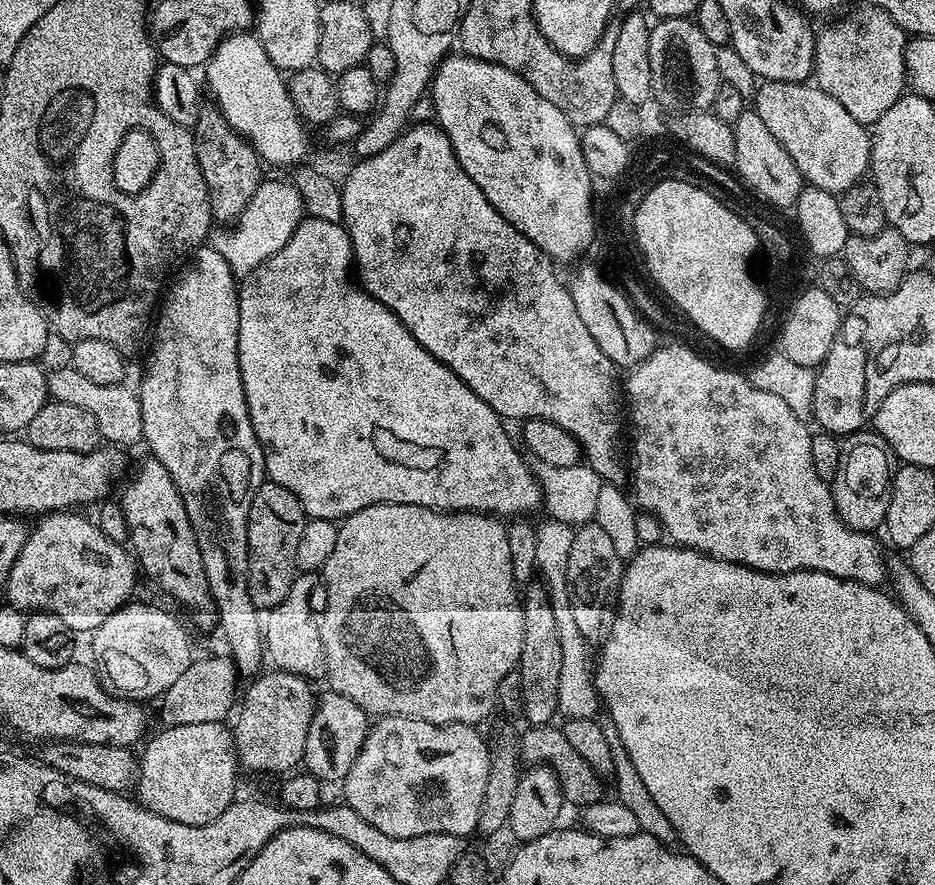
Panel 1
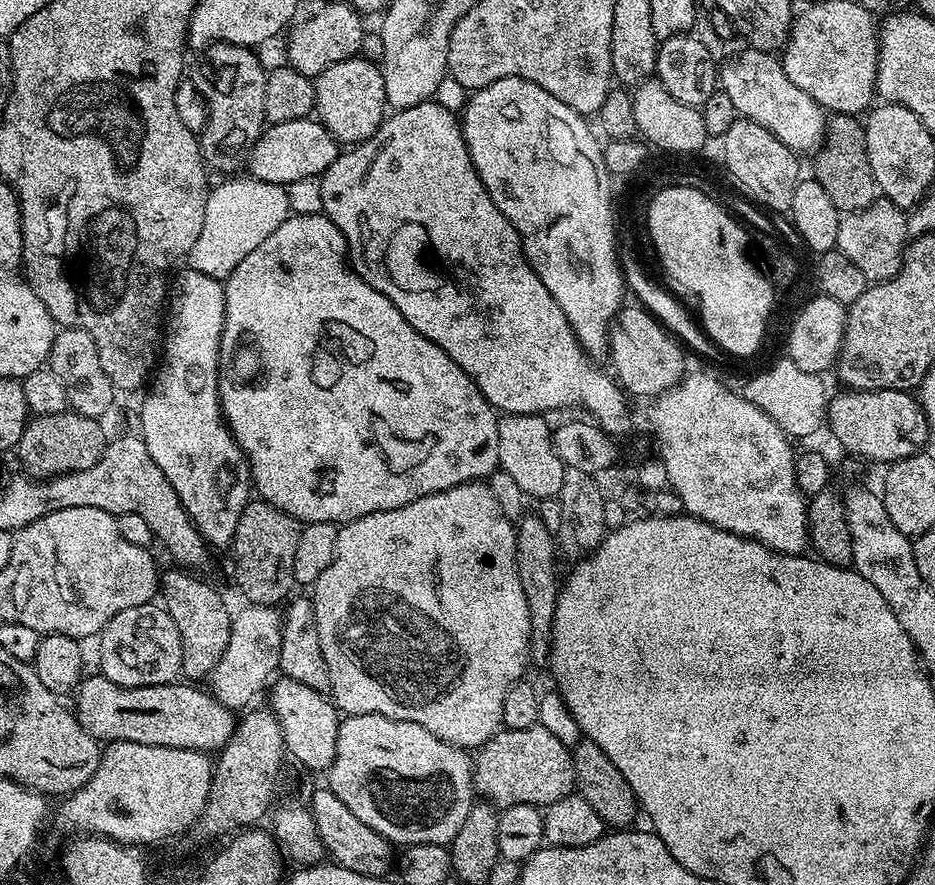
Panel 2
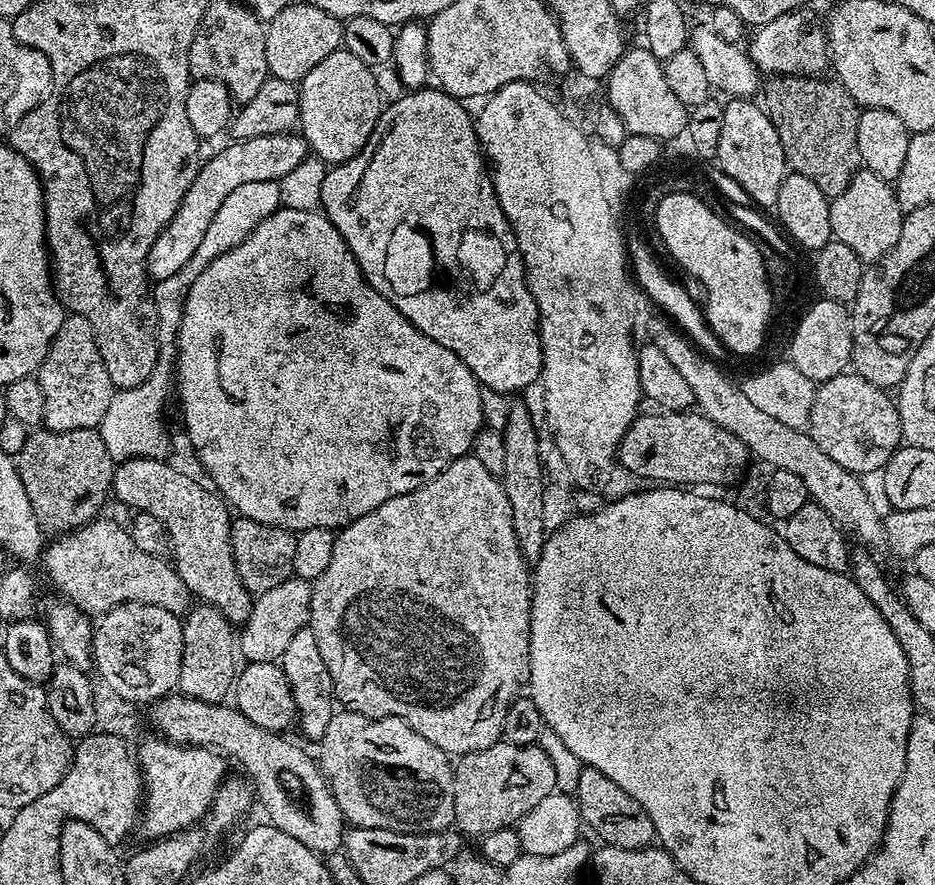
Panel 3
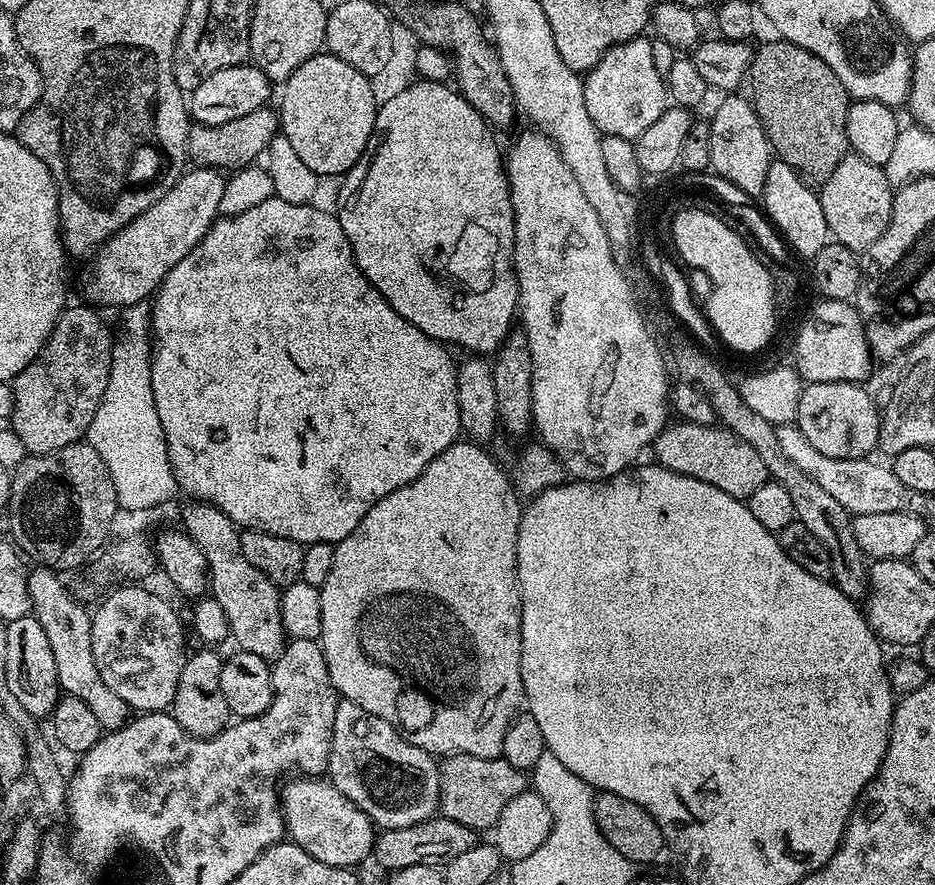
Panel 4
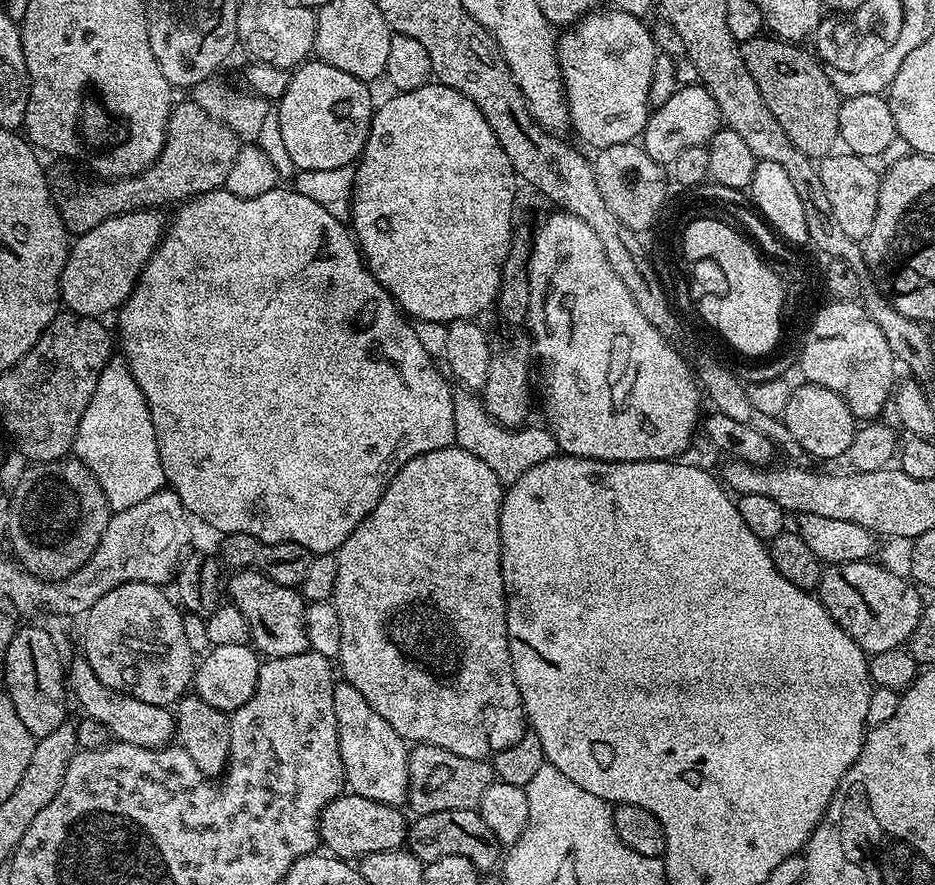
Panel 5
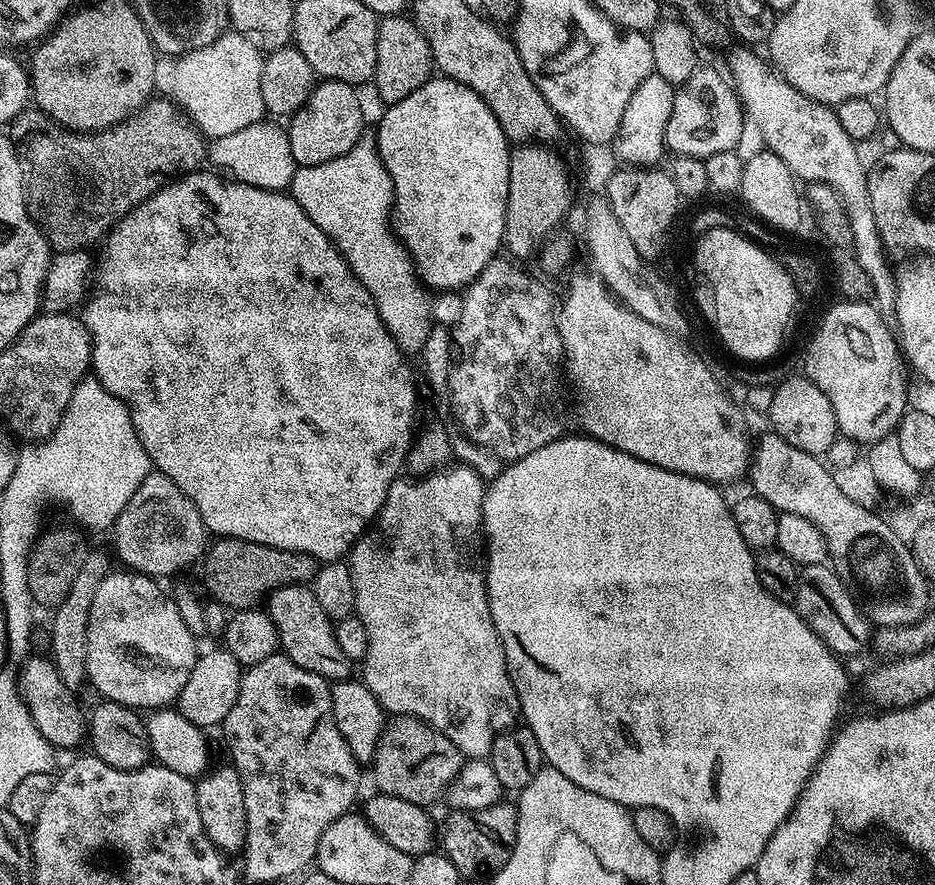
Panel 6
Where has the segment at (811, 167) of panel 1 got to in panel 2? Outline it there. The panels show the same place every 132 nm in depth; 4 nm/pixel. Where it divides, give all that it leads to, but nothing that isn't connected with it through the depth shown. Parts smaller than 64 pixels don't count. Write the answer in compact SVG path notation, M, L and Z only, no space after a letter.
M749 48L742 50L734 57L731 55L718 72L721 91L734 101L736 113L745 120L758 122L758 126L766 126L766 130L770 130L770 134L790 151L815 153L823 145L826 135L825 110L788 79L781 61L773 53Z

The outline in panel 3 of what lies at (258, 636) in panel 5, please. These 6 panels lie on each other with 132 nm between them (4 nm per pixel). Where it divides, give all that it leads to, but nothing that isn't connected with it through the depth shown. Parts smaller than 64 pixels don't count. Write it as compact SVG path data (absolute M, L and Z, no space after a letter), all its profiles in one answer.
M134 458L115 465L112 474L111 495L116 496L121 505L128 510L136 512L149 512L162 522L168 535L170 545L170 560L176 572L186 582L197 601L214 606L234 626L243 626L250 618L252 610L252 593L242 586L234 566L234 554L230 546L230 526L233 517L228 516L230 508L227 503L211 487L199 484L192 476L179 472L174 465L168 464L167 459L151 460L150 458Z

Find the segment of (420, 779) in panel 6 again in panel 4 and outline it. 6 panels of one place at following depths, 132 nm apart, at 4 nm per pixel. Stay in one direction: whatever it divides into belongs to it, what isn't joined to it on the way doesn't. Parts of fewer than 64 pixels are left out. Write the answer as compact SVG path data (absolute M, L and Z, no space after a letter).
M454 753L443 757L440 770L440 807L439 815L450 818L454 822L462 822L462 826L473 830L491 829L502 814L506 802L510 798L518 798L529 787L530 780L510 762L503 758L491 760L478 758L470 754Z

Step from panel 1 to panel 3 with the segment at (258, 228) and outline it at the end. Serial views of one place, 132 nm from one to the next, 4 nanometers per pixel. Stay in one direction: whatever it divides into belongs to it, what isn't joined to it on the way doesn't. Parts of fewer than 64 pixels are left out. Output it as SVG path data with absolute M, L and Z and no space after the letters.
M278 180L246 182L243 186L235 188L226 197L226 202L222 202L222 206L218 206L218 214L214 214L214 219L210 221L206 235L202 237L202 243L199 244L198 250L194 250L190 262L186 262L186 266L182 266L182 270L178 270L178 274L170 274L170 278L155 281L151 285L152 301L156 307L156 343L161 361L172 362L176 359L176 333L179 332L182 322L184 298L188 295L188 288L194 282L194 278L211 260L241 244L254 230L254 226L258 226L258 222L270 218L270 214L274 214L281 208L279 184Z

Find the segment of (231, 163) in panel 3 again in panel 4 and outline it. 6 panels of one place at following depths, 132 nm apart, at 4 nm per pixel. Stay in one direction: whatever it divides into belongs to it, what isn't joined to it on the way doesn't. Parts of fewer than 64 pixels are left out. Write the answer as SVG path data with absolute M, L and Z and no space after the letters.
M203 166L189 167L180 179L173 183L169 192L162 198L158 198L154 206L150 206L150 210L146 210L141 216L134 218L134 222L130 222L105 240L90 260L92 269L84 280L84 292L89 296L87 299L96 306L109 304L110 307L116 308L115 310L143 305L159 288L166 274L170 274L170 270L174 270L174 266L178 266L178 262L182 262L182 258L186 258L186 254L190 254L190 250L194 250L194 246L202 242L202 238L216 223L220 216L225 179L225 173L221 169Z

